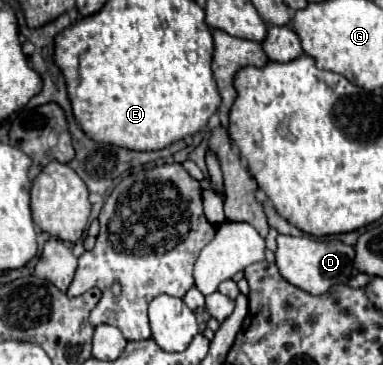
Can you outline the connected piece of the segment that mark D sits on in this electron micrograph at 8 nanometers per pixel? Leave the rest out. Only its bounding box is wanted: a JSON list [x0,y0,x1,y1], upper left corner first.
[277,235,357,295]

